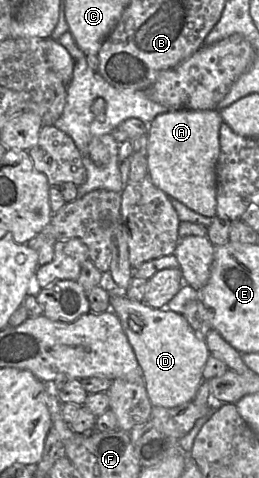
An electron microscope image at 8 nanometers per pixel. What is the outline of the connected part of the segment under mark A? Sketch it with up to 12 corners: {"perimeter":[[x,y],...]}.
{"perimeter":[[218,110],[159,114],[148,177],[216,216]]}

